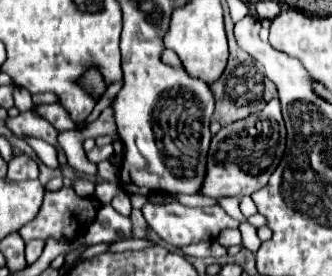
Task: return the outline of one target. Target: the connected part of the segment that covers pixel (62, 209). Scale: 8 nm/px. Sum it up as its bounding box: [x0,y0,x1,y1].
[17,189,101,241]

